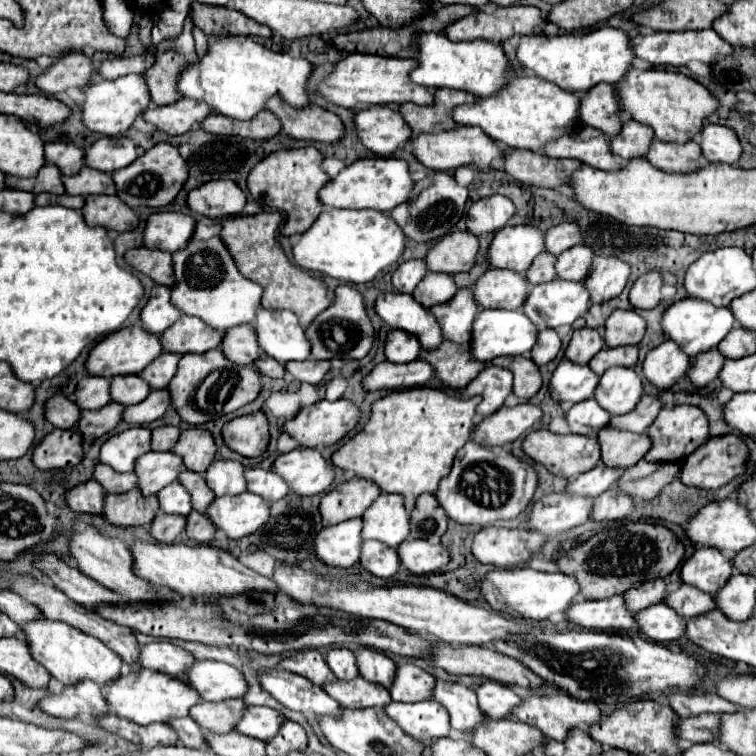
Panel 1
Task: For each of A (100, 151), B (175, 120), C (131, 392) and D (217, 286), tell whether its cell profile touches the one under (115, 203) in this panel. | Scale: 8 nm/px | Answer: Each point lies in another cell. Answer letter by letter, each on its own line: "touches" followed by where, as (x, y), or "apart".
A: apart
B: apart
C: apart
D: apart

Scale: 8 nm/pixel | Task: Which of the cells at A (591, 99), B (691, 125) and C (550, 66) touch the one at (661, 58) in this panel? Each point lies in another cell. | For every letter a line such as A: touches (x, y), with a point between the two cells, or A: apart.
A: apart
B: touches (660, 67)
C: touches (631, 48)

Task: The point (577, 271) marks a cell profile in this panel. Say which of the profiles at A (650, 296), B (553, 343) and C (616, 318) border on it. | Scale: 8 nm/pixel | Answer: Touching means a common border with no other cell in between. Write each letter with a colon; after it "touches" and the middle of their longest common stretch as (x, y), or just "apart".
A: apart
B: apart
C: apart

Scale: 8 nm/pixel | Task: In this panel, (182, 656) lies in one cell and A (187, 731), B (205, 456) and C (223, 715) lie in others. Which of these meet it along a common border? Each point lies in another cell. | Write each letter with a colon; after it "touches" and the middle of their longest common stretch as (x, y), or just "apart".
A: apart
B: apart
C: apart

